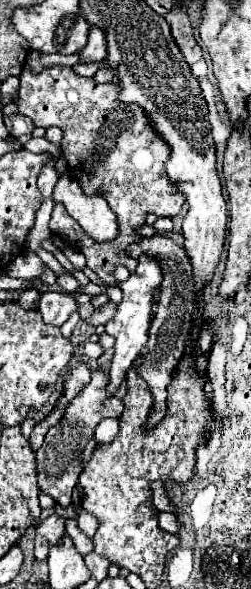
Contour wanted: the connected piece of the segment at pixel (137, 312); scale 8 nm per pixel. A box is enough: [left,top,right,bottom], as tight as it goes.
[106,255,162,395]

